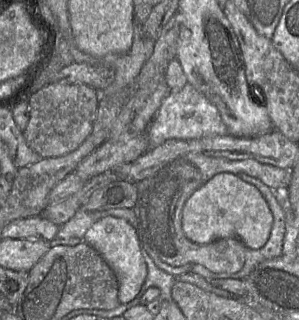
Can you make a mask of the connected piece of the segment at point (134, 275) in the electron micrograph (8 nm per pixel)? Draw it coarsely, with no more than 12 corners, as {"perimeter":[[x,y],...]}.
{"perimeter":[[123,218],[96,221],[83,240],[118,279],[121,304],[147,276],[135,228]]}

